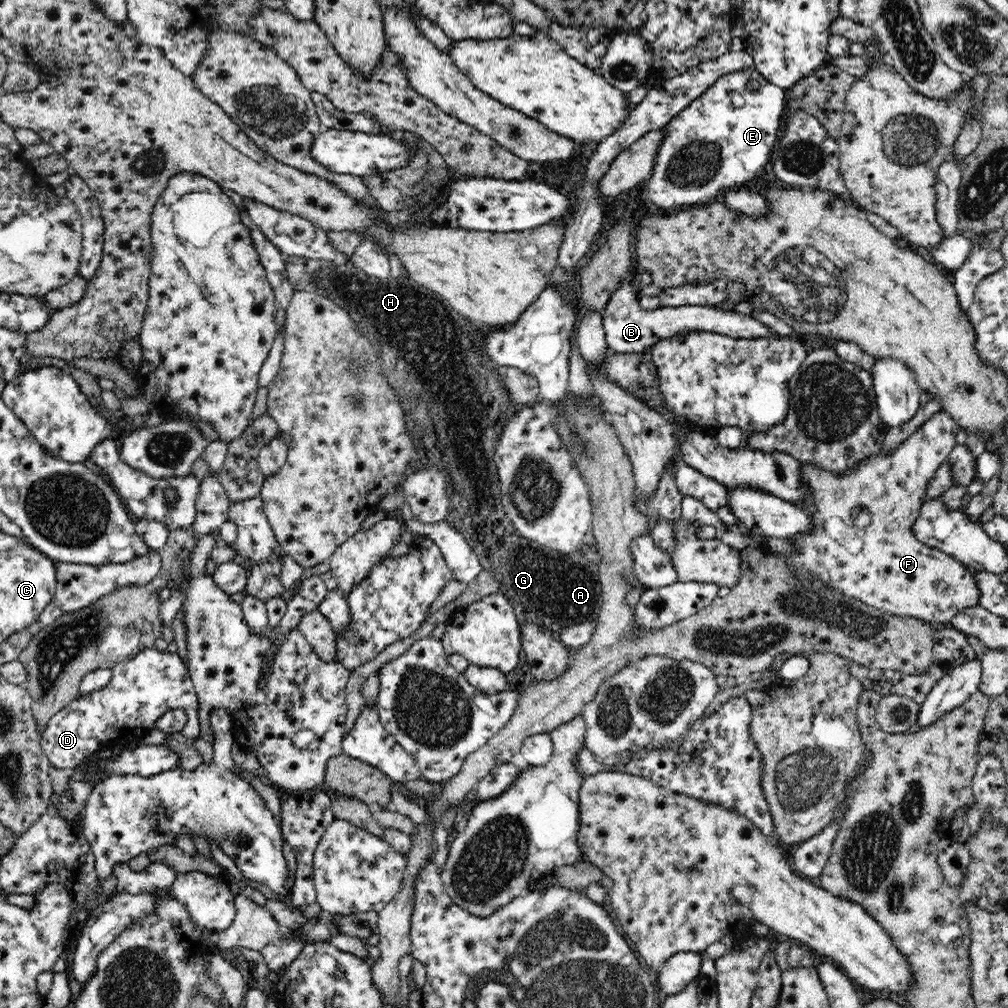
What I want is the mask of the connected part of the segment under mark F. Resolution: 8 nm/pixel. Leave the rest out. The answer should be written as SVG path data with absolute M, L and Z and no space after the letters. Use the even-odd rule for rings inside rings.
M940 411L934 413L926 422L923 422L923 424L918 427L918 430L910 434L906 440L902 440L902 444L898 444L898 446L894 448L894 452L890 452L890 454L881 454L880 450L878 454L874 454L874 456L870 456L870 458L864 458L858 466L854 466L854 468L842 472L842 475L838 475L837 472L826 472L821 468L816 468L813 464L801 464L800 471L802 471L803 481L805 482L805 486L807 486L807 490L809 490L809 494L811 494L811 498L806 499L802 507L804 507L804 511L809 514L811 520L813 520L812 525L814 525L814 530L810 530L810 532L806 532L806 534L800 534L801 536L790 538L793 540L793 543L799 545L799 553L793 558L786 557L785 561L790 565L793 576L796 576L796 581L807 579L808 577L818 577L818 579L822 579L822 583L826 583L828 587L834 587L839 593L858 599L864 604L878 608L887 614L900 616L902 618L914 618L936 626L948 625L948 623L954 619L954 616L958 615L958 612L961 612L964 608L978 605L980 589L978 589L978 585L976 584L976 577L972 575L972 570L964 566L961 562L958 562L954 557L950 557L940 550L922 544L921 541L918 541L918 538L914 537L912 529L925 503L926 488L930 480L934 478L934 473L940 468L940 465L947 460L952 449L956 446L956 434L958 434L958 431L959 426L956 424L956 421L947 412ZM862 512L868 512L868 514L866 514L866 516L868 516L868 524L858 526L856 518L858 518Z

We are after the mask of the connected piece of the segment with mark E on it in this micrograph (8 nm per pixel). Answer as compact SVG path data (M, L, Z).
M743 69L716 80L662 128L665 138L656 154L652 176L646 182L651 202L660 211L678 206L689 208L713 203L725 191L746 186L770 160L770 154L779 140L787 96L787 90L768 82L756 69Z

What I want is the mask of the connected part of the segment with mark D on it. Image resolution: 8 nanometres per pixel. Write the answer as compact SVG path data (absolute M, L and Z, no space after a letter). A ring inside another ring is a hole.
M143 648L136 656L126 661L119 662L112 669L110 682L100 690L92 691L87 695L78 695L69 702L61 711L58 711L49 720L41 732L41 747L51 763L51 767L74 770L84 764L88 757L98 750L121 748L123 745L134 744L138 739L148 736L150 730L156 729L156 722L166 711L182 709L186 711L187 720L181 733L186 738L198 739L201 726L198 718L200 702L190 676L187 663L176 653L158 651L155 648Z

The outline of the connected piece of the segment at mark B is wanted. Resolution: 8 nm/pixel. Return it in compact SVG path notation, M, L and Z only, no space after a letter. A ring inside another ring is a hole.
M625 279L616 288L610 302L606 304L602 312L603 329L609 350L618 354L641 354L658 344L664 338L688 334L688 332L715 332L725 334L730 338L780 338L776 332L770 332L769 328L754 317L741 315L731 310L723 310L712 306L664 306L656 310L644 310L639 303L638 293L634 292L630 283Z

